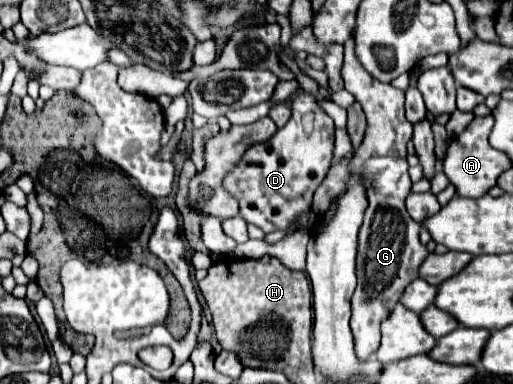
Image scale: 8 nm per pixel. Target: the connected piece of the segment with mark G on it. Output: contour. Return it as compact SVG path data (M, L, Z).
M353 35L345 41L345 59L341 77L345 81L345 89L357 97L357 103L363 107L367 115L367 129L361 145L353 153L349 161L351 173L367 175L363 167L377 165L377 173L371 181L365 181L367 189L367 209L365 219L359 229L359 245L357 245L357 289L351 299L351 331L355 341L355 353L359 361L367 361L377 349L381 341L381 321L389 317L393 307L399 303L401 293L409 283L419 277L419 267L429 255L427 245L419 241L421 225L415 223L407 209L405 199L411 191L411 179L407 173L407 143L413 135L413 125L405 119L405 97L403 91L385 85L373 79L359 59L355 57L355 39Z

